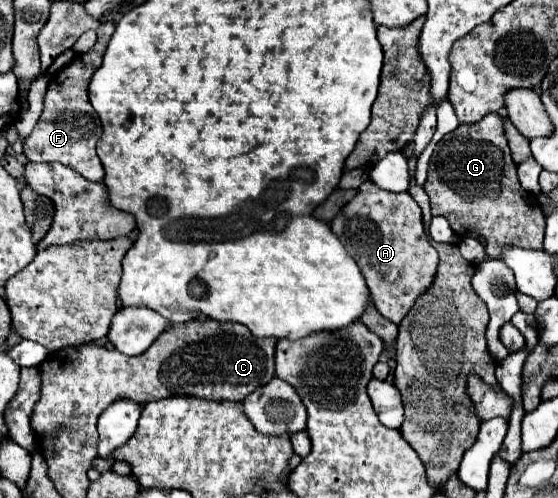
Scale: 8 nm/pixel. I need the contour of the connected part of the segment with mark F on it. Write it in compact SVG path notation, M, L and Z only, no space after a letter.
M111 21L101 23L101 27L97 29L99 37L97 37L97 43L93 45L93 49L83 53L83 57L77 57L75 61L71 61L71 65L67 65L59 71L59 77L55 75L55 79L51 79L51 83L47 87L47 95L45 95L43 113L41 113L35 129L23 143L23 153L29 161L35 161L35 163L59 161L59 163L75 169L79 175L83 175L89 181L97 181L97 183L103 181L105 171L95 153L95 143L101 137L101 123L99 123L99 115L95 113L93 105L89 103L87 87L89 87L93 73L101 65L101 59L105 55L105 47L113 35L113 29L115 29L115 25Z

